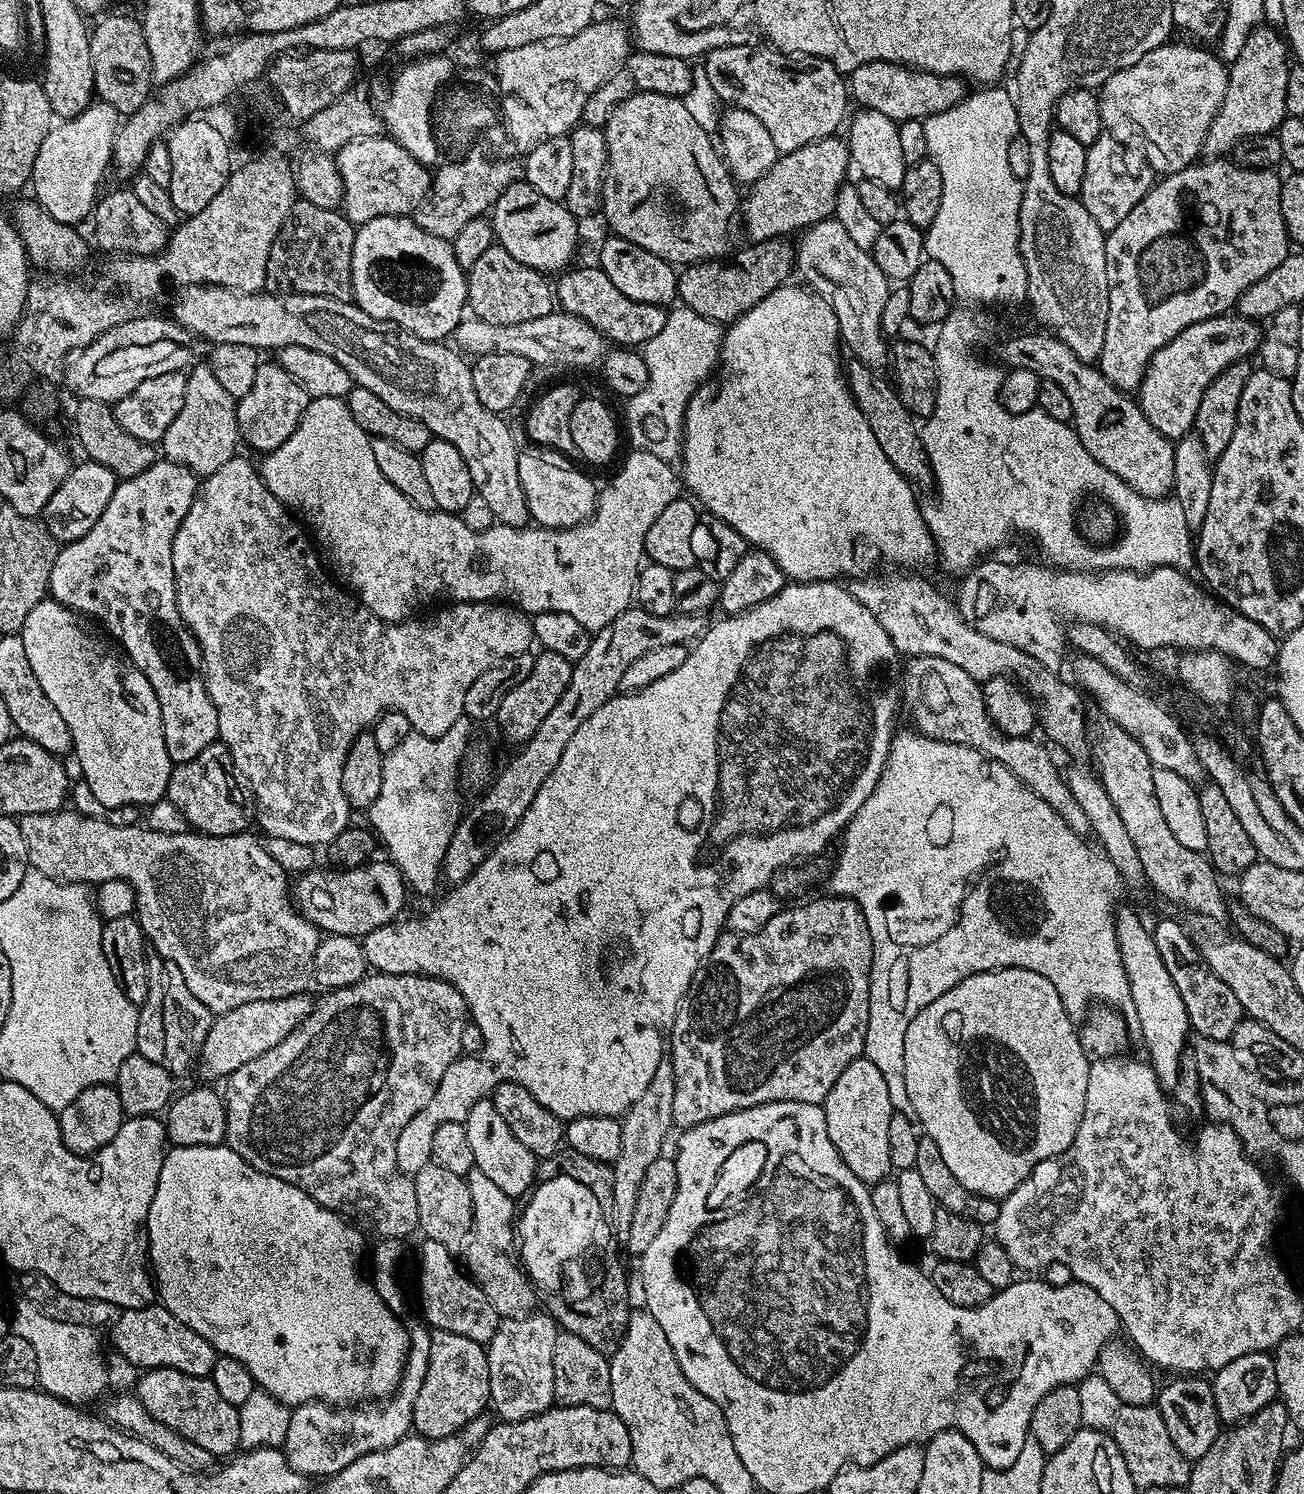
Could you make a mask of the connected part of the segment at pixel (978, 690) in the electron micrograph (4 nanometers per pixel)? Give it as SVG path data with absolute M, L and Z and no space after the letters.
M936 658L936 676L952 676L952 710L948 714L942 712L940 716L938 714L934 716L934 730L930 730L932 739L980 749L984 756L1006 766L1032 792L1038 794L1048 806L1059 814L1059 817L1074 833L1081 836L1087 835L1090 826L1085 811L1082 810L1082 806L1079 806L1074 794L1070 793L1061 769L1059 772L1047 748L1036 742L1033 737L1008 736L999 731L986 710L981 683L971 678L966 670L959 669L954 662Z

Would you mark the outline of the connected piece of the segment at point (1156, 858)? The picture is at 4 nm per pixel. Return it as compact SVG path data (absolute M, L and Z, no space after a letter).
M1105 718L1098 720L1097 724L1089 723L1086 728L1086 739L1090 745L1090 757L1092 756L1093 760L1091 763L1106 794L1110 794L1110 802L1118 806L1118 815L1121 816L1122 823L1126 825L1130 839L1134 841L1134 846L1138 850L1138 859L1142 861L1147 887L1152 887L1162 899L1169 900L1170 903L1177 904L1188 912L1197 912L1200 916L1213 916L1214 919L1223 921L1226 916L1226 896L1220 893L1219 882L1221 881L1218 879L1218 873L1205 853L1186 850L1186 846L1182 846L1182 842L1174 838L1170 826L1166 826L1166 818L1162 818L1162 808L1158 806L1158 794L1154 794L1154 767L1150 758L1146 756L1146 750L1114 721Z

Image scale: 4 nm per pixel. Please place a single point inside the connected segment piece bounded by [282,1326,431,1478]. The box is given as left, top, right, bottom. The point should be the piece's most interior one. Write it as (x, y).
(322, 1439)

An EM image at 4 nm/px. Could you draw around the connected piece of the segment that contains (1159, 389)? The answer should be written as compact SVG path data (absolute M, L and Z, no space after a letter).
M1221 314L1212 316L1194 326L1186 326L1166 346L1162 346L1152 355L1144 380L1138 389L1138 403L1141 411L1167 440L1177 442L1193 431L1198 414L1198 402L1214 378L1226 366L1239 360L1248 360L1259 349L1262 328L1257 321L1248 320L1239 314Z

